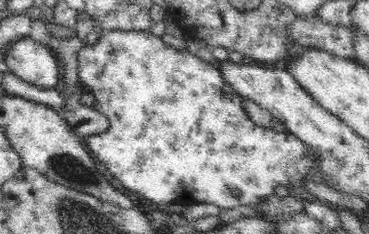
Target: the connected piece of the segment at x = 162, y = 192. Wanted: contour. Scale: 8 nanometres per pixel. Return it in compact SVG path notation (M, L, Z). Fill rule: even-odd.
M110 30L101 33L101 36L90 46L84 46L80 49L78 54L78 75L81 81L83 92L92 93L94 95L94 105L92 108L100 113L102 113L109 120L109 129L106 132L100 133L98 136L89 136L86 137L86 145L87 149L96 155L98 159L106 166L106 169L116 178L122 185L126 187L126 189L130 189L130 191L136 191L136 193L140 193L146 199L150 199L150 201L154 201L154 203L176 203L176 205L191 205L192 203L210 203L221 207L221 209L234 209L234 207L238 207L238 205L258 205L258 203L262 203L266 197L270 197L270 195L274 195L276 193L276 185L282 185L282 187L288 187L292 185L292 187L298 187L298 189L302 189L302 185L304 183L302 181L314 180L316 183L324 183L328 186L328 182L325 180L325 175L316 165L316 158L314 158L314 154L308 150L308 146L306 146L298 137L295 137L293 133L290 133L288 130L286 131L274 131L274 129L264 128L260 125L256 125L251 121L251 118L246 114L246 111L242 104L243 97L236 93L233 87L222 77L222 74L219 73L219 69L214 67L213 62L206 62L201 58L198 58L196 55L192 54L192 52L188 52L188 50L178 50L174 47L166 44L161 37L154 35L154 33L149 30L132 30L132 31L122 31L122 30ZM234 191L239 191L239 196L232 196Z

